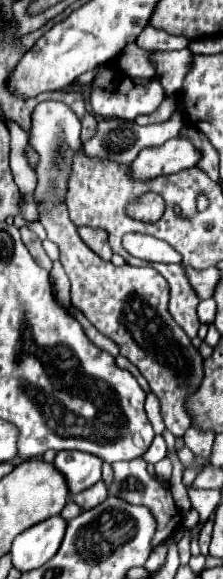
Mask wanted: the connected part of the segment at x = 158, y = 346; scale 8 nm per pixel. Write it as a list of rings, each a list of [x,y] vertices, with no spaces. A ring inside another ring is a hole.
[[[40,201],[38,207],[40,207],[40,223],[46,227],[48,239],[52,239],[58,245],[60,263],[64,265],[66,275],[70,277],[72,305],[76,309],[80,309],[86,315],[86,319],[102,335],[110,337],[120,347],[120,355],[124,355],[130,363],[134,363],[140,369],[140,373],[150,383],[152,393],[160,401],[160,413],[162,413],[166,429],[172,431],[176,437],[182,437],[186,433],[186,429],[190,427],[190,421],[192,421],[186,407],[184,407],[184,399],[186,399],[186,395],[190,395],[202,383],[204,373],[202,373],[202,357],[200,357],[198,349],[192,347],[190,337],[186,337],[182,327],[170,317],[170,311],[168,311],[170,289],[168,289],[164,277],[156,269],[150,269],[150,267],[132,267],[128,263],[124,263],[122,267],[114,267],[110,261],[100,259],[80,239],[80,235],[76,231],[76,225],[68,217],[68,209],[66,209],[64,201],[56,201],[54,205],[48,205],[48,201]]]

